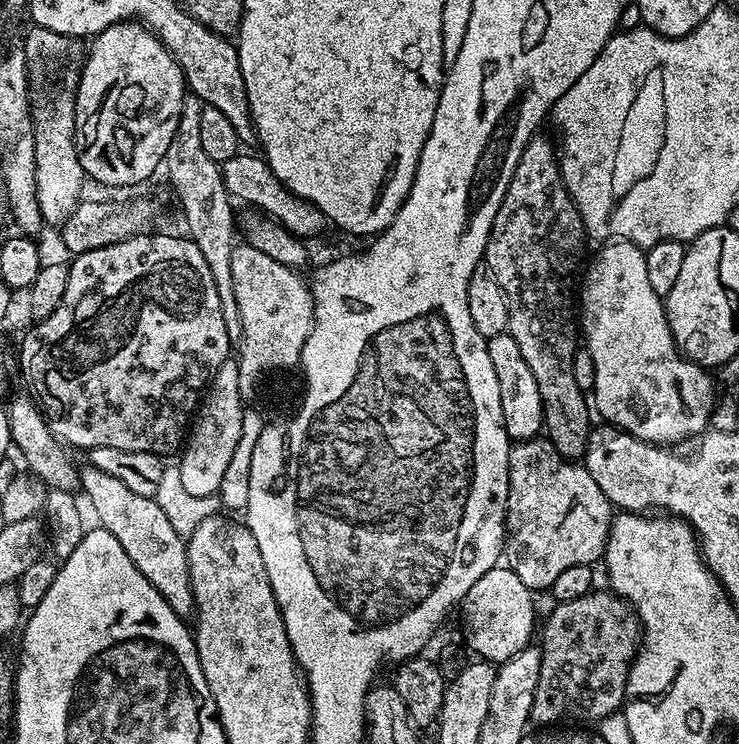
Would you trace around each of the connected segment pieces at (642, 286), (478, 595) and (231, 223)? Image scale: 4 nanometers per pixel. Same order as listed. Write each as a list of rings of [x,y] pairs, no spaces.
[[[617,239],[605,243],[601,248],[604,249],[593,258],[588,273],[587,268],[583,273],[582,287],[578,292],[582,336],[588,339],[586,347],[594,362],[595,411],[597,408],[608,419],[605,421],[609,425],[629,432],[640,440],[647,440],[650,444],[672,446],[703,433],[709,427],[714,412],[712,380],[701,365],[685,360],[676,348],[664,315],[663,299],[654,294],[646,278],[645,249],[628,240]]]
[[[506,566],[494,567],[474,582],[460,603],[460,611],[464,640],[479,659],[501,664],[531,645],[536,620],[533,599],[532,590]]]
[[[190,94],[185,97],[178,128],[165,156],[164,171],[166,170],[180,202],[188,228],[187,235],[202,251],[218,289],[219,305],[223,306],[228,304],[228,300],[236,298],[230,273],[230,254],[236,245],[236,210],[232,208],[233,199],[223,182],[221,165],[207,157],[200,141],[199,119],[203,107],[203,101],[196,96]]]

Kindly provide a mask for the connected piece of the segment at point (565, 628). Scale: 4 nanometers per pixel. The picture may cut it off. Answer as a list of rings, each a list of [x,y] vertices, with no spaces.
[[[593,590],[587,592],[582,598],[574,598],[574,602],[559,602],[555,605],[556,609],[548,616],[548,621],[544,624],[544,641],[538,644],[540,649],[540,673],[538,674],[538,686],[534,694],[534,706],[532,707],[531,723],[536,726],[556,726],[559,720],[592,720],[598,722],[610,714],[621,711],[624,702],[624,691],[628,681],[628,672],[632,669],[636,653],[642,643],[642,629],[636,613],[632,610],[632,605],[627,604],[623,598],[616,595],[611,590],[599,592]]]

